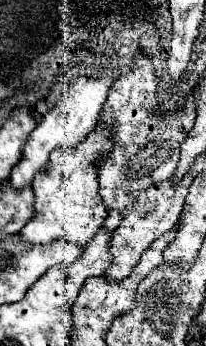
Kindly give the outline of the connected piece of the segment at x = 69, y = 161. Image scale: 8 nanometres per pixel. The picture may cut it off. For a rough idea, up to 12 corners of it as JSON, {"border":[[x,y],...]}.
{"border":[[106,129],[56,149],[32,181],[24,243],[80,247],[106,219],[96,159]]}

